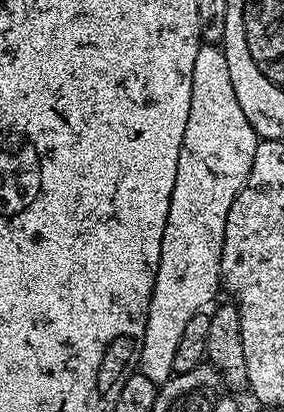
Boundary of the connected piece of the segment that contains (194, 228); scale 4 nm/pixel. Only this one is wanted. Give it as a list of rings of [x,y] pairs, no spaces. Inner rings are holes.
[[[202,43],[199,53],[195,53],[195,69],[191,73],[191,113],[187,113],[187,129],[183,129],[183,145],[179,149],[179,169],[175,173],[175,189],[171,193],[171,209],[169,210],[167,225],[163,233],[163,249],[159,257],[159,273],[155,277],[155,289],[151,297],[151,305],[147,313],[147,325],[143,333],[139,373],[143,377],[147,377],[147,381],[160,385],[174,378],[175,352],[177,352],[179,341],[183,338],[187,324],[191,321],[191,317],[204,312],[214,302],[212,299],[217,295],[217,287],[219,291],[219,288],[222,286],[221,254],[223,253],[223,237],[227,229],[227,213],[231,213],[231,205],[235,201],[235,197],[249,182],[251,165],[255,161],[255,149],[258,142],[259,136],[251,129],[247,116],[243,114],[243,108],[239,105],[239,97],[235,97],[235,85],[231,85],[231,69],[227,69],[227,57],[224,50],[216,43]]]

